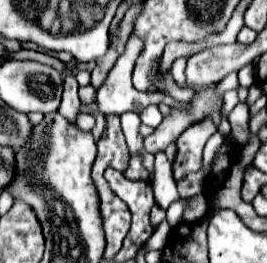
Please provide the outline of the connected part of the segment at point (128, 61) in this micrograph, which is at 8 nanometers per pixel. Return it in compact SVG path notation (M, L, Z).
M130 35L128 41L126 41L124 53L116 59L114 67L108 71L106 81L98 89L98 99L96 99L98 109L104 115L108 115L108 113L120 115L120 113L126 113L126 111L140 113L146 105L158 105L160 103L185 109L188 106L187 103L174 101L172 97L158 91L148 94L140 93L140 91L134 89L132 69L134 69L134 63L136 63L140 53L142 53L142 39L138 39L138 35Z

